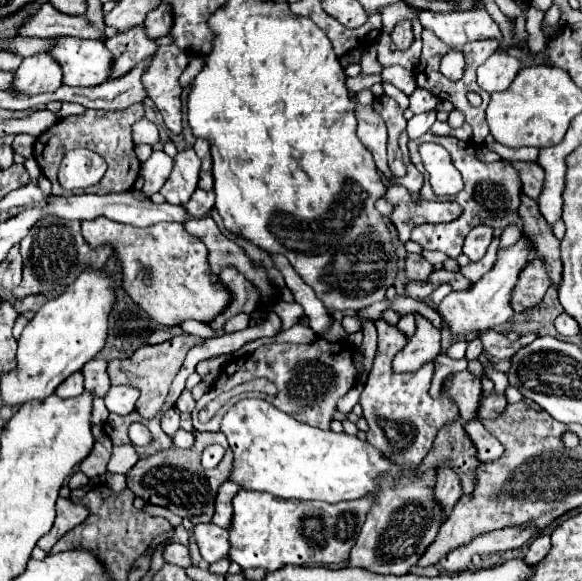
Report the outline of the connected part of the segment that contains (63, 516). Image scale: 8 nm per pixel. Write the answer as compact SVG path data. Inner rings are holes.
M58 498L58 502L56 502L56 522L54 522L52 530L44 538L40 538L38 546L44 552L50 552L52 546L60 540L60 536L64 536L68 530L72 530L74 526L78 526L86 518L88 518L88 508L86 506L74 504L68 498Z

